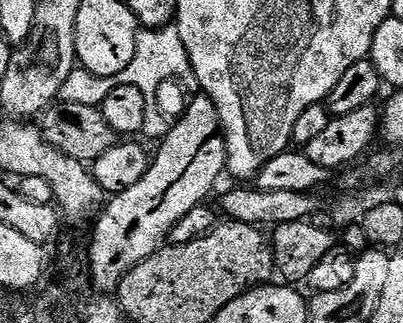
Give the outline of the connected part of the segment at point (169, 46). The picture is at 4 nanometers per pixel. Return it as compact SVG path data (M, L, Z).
M174 25L158 29L141 28L136 35L135 47L136 52L129 66L120 71L118 75L97 77L83 67L74 69L62 85L59 100L62 103L77 103L98 107L105 101L106 96L114 91L115 87L138 87L142 91L142 95L145 96L147 105L147 115L142 131L143 138L161 141L168 134L172 125L169 118L159 110L157 104L158 87L166 81L184 79L184 76L187 78L191 74L192 65L189 63L189 56L186 55L185 44L182 43L181 36Z

